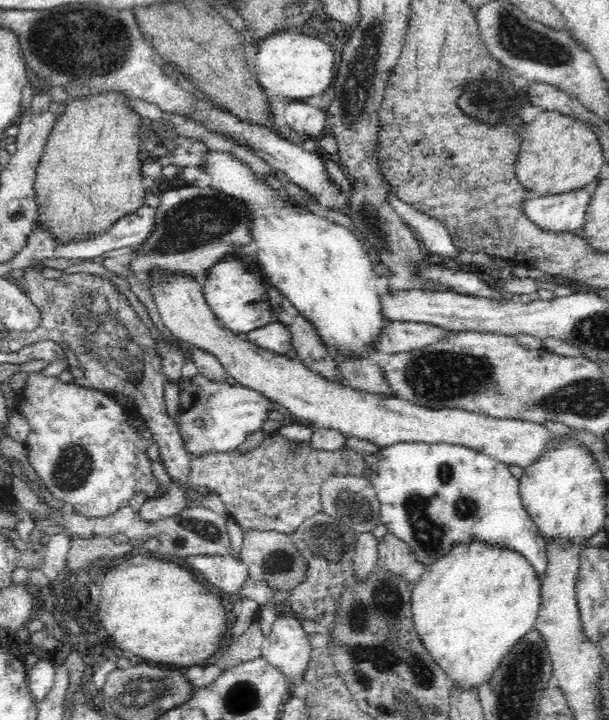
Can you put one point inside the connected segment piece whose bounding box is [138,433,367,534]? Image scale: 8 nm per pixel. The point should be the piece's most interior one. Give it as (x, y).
(275, 486)

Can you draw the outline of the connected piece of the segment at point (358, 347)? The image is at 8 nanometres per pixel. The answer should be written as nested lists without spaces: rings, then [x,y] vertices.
[[[208,148],[202,156],[200,170],[202,170],[201,177],[208,176],[208,184],[214,191],[242,205],[251,240],[256,242],[256,254],[263,274],[306,317],[310,317],[316,323],[316,329],[320,331],[324,343],[334,345],[340,351],[356,351],[356,353],[370,351],[369,344],[379,331],[384,318],[379,311],[379,295],[374,284],[378,276],[360,239],[342,224],[331,222],[322,215],[313,214],[296,202],[283,188],[280,190],[274,188],[264,176],[256,173],[246,160],[232,152]]]

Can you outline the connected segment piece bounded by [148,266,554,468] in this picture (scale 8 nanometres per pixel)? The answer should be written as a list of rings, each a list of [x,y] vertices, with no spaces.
[[[154,266],[148,275],[153,300],[160,313],[162,324],[169,328],[170,332],[180,340],[183,345],[198,345],[210,353],[214,353],[226,374],[232,380],[242,383],[244,386],[255,388],[269,396],[270,399],[288,409],[292,415],[301,420],[308,420],[310,425],[324,428],[338,429],[349,437],[372,441],[380,446],[389,447],[393,444],[403,442],[443,442],[452,444],[463,444],[470,448],[485,452],[496,460],[525,467],[530,464],[539,452],[551,441],[554,436],[543,423],[528,422],[502,417],[470,412],[460,408],[429,408],[414,404],[412,401],[396,396],[392,391],[360,391],[344,384],[340,379],[330,377],[316,372],[297,358],[288,358],[285,354],[260,348],[252,341],[242,340],[234,331],[227,329],[217,319],[206,300],[203,286],[196,280],[196,275],[182,269],[167,269],[162,266]]]

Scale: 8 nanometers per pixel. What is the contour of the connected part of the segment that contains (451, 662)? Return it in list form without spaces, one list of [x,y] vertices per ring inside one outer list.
[[[470,537],[455,542],[432,564],[413,587],[413,614],[417,630],[432,657],[441,664],[450,681],[480,686],[494,672],[501,658],[533,629],[542,603],[542,579],[524,553],[505,544]]]

